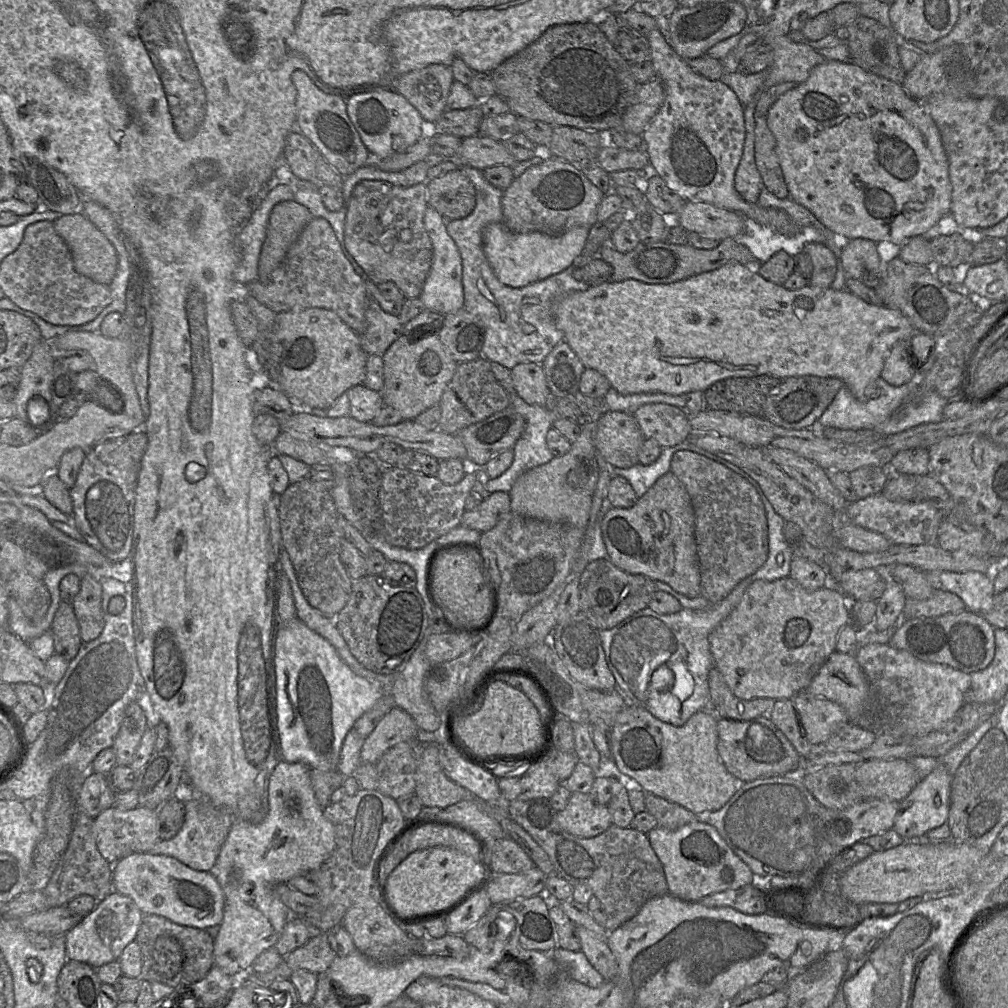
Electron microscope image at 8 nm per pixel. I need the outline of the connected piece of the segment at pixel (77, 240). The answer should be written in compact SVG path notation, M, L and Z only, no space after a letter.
M82 213L62 215L53 222L53 226L70 249L75 270L97 283L110 285L116 274L118 258L107 237Z

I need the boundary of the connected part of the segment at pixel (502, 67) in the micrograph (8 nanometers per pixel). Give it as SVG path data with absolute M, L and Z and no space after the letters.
M588 21L586 23L558 24L549 27L537 40L502 62L490 75L495 86L495 95L502 98L508 104L510 112L513 112L518 117L539 120L552 127L570 126L587 131L598 131L606 136L607 133L620 128L623 116L628 106L633 102L633 95L636 93L638 83L631 73L631 64L633 63L627 62L627 60L616 51L599 27Z

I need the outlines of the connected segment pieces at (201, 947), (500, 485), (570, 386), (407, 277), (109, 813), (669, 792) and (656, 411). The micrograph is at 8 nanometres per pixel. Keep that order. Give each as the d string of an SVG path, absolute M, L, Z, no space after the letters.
M145 914L136 937L142 953L142 977L173 988L202 980L214 965L214 939L205 929L176 924L167 918Z
M509 394L509 396L510 406L523 416L525 419L525 427L512 449L513 461L509 468L496 478L485 478L484 487L489 493L496 491L509 493L513 484L522 473L536 466L545 464L554 457L547 446L546 435L553 427L555 420L559 418L555 410L549 406L529 405L517 394Z
M565 341L557 344L541 365L552 399L559 399L579 391L585 366Z
M363 180L356 184L349 199L344 242L348 252L354 257L365 273L365 279L376 284L393 282L406 299L420 297L433 261L433 245L424 225L424 215L428 208L427 183L400 187L386 181Z
M111 807L94 818L93 823L98 850L111 864L133 853L148 853L161 840L158 832L158 810L146 807L120 810Z
M627 703L626 706L616 715L614 723L611 726L611 756L621 776L623 778L629 778L638 783L642 790L646 793L651 793L667 801L676 803L693 812L697 816L710 813L711 811L718 810L724 806L725 803L738 791L740 784L743 782L733 776L720 760L717 751L717 720L719 717L711 712L711 710L703 709L693 714L682 726L674 726L657 719L645 708L633 704L634 703Z
M651 403L640 406L632 414L645 439L655 439L662 448L676 446L692 435L685 409Z

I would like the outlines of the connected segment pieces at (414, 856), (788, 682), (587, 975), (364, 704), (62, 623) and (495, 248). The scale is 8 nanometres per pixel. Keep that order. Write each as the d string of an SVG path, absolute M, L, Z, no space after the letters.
M436 846L417 850L409 854L387 877L387 897L401 916L417 919L449 907L482 875L480 863L456 849Z
M788 576L775 581L757 580L751 583L737 606L709 634L708 640L714 667L720 671L736 697L744 700L792 699L807 689L820 667L835 651L841 629L849 623L850 604L838 588L825 586L809 591Z
M558 946L552 951L552 956L572 979L584 985L598 988L605 982L602 975L591 965L581 950L570 951Z
M294 618L275 628L274 669L276 713L281 755L284 762L301 762L310 769L336 770L343 741L354 723L384 695L384 690L355 674L329 641Z
M61 602L51 626L55 654L71 661L82 644L80 628L72 604Z
M502 222L490 223L482 231L483 251L499 281L512 288L522 288L535 281L558 274L582 254L589 227L575 226L560 235L543 232L516 233Z

